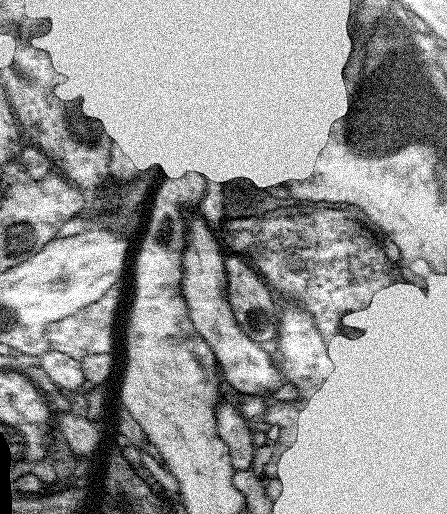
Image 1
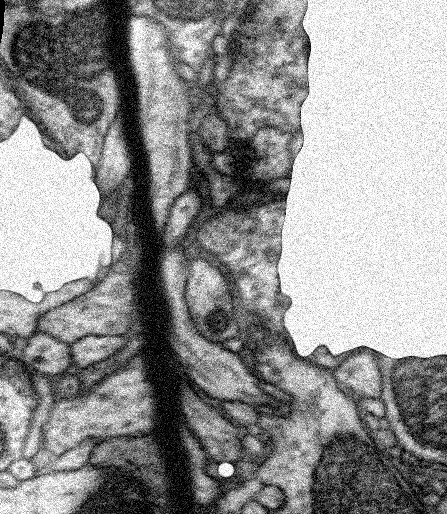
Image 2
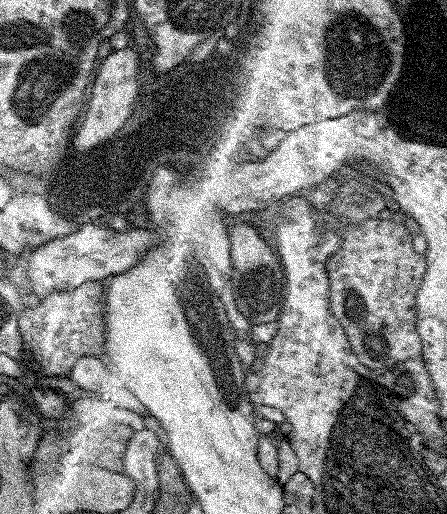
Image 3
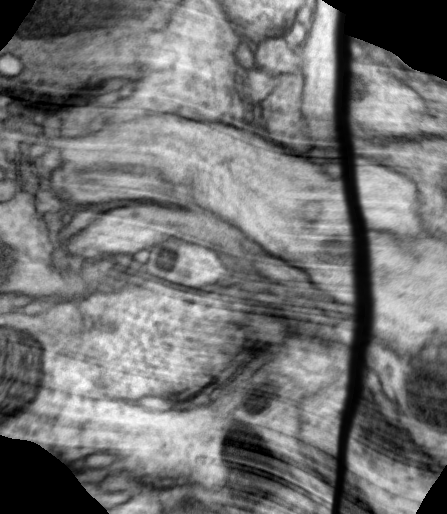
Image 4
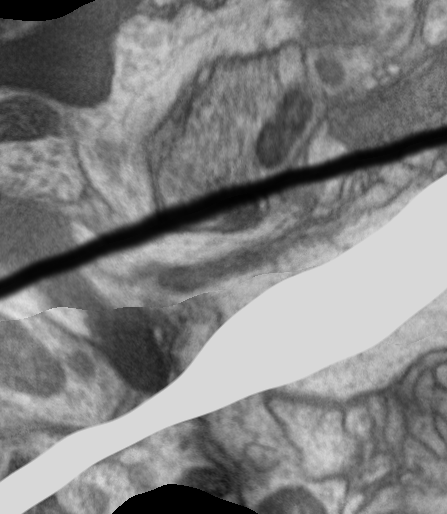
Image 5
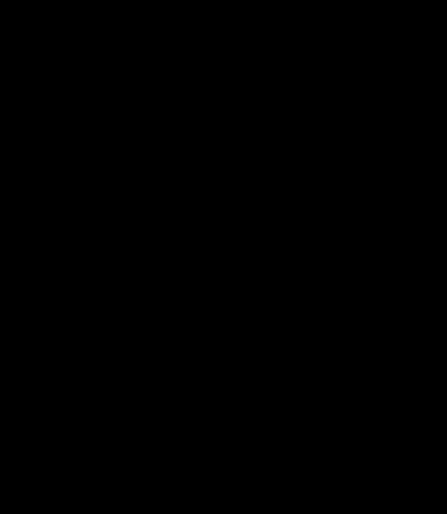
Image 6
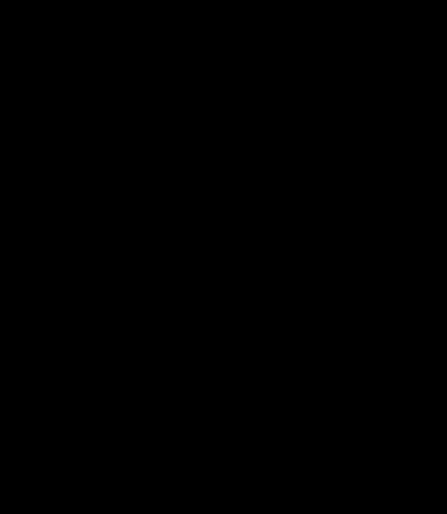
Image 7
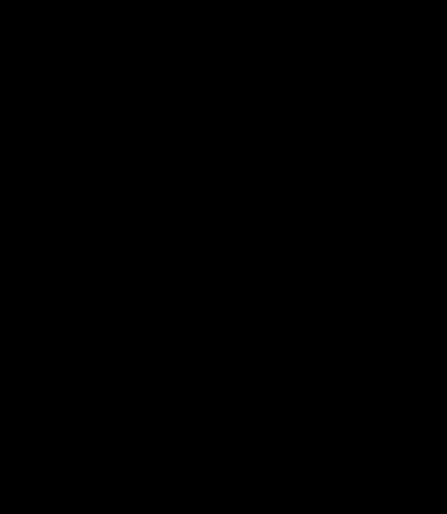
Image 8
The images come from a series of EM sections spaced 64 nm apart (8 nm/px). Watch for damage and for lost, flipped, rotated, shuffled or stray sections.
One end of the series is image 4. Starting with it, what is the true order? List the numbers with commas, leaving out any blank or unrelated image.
4, 2, 1, 5, 3

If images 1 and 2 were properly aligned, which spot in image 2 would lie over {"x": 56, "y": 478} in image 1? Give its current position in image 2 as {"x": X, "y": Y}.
{"x": 33, "y": 474}

